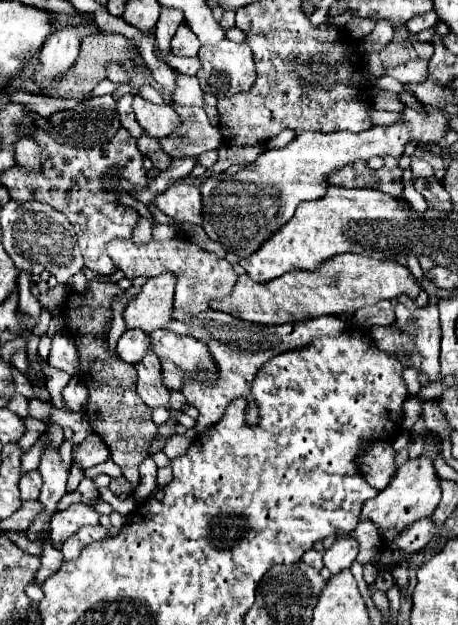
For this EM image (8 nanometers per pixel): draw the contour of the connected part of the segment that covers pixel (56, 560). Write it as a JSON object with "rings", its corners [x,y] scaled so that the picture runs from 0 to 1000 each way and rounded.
{"rings":[[[94,866],[94,888],[90,888],[90,907],[85,907],[85,920],[76,926],[81,936],[94,933],[94,926],[103,926],[111,917],[120,917],[138,901],[138,888],[129,878],[120,878],[107,866]]]}

